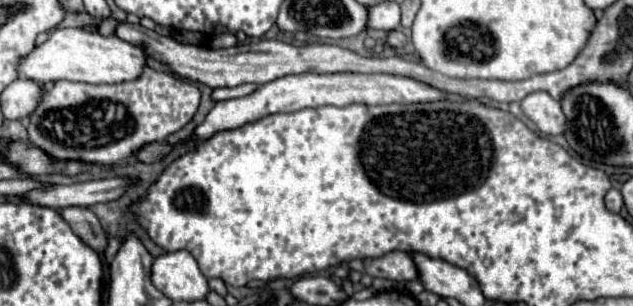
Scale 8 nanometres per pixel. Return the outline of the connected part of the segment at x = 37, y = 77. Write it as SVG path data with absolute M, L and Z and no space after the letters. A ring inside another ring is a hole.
M53 29L45 41L46 33L41 33L36 39L36 45L21 63L17 63L17 73L35 83L51 83L59 79L67 81L83 81L83 83L121 83L137 79L145 67L147 53L121 41L119 37L103 37L99 33L89 33L85 29Z

